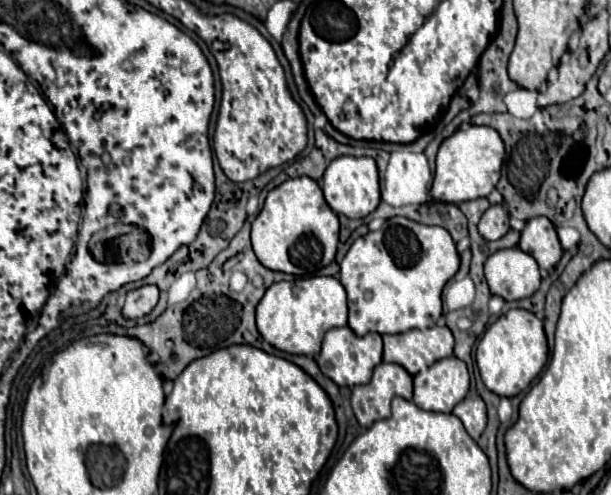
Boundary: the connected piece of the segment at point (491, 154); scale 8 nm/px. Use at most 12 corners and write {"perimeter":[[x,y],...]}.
{"perimeter":[[470,125],[444,139],[430,197],[464,203],[494,191],[504,143]]}

